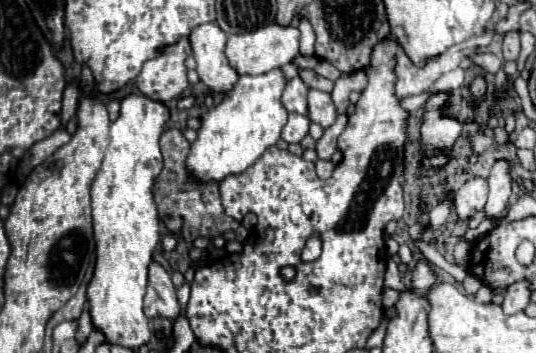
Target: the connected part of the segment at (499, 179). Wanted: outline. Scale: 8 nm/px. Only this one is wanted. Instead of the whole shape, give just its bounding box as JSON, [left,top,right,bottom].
[468,160,510,228]

